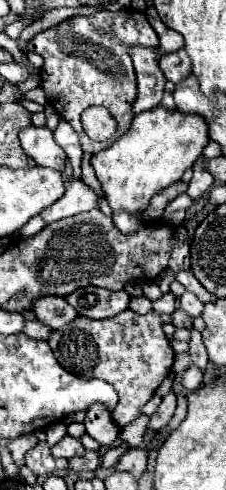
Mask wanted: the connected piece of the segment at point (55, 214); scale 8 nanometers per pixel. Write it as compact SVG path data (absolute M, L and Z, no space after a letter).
M67 181L65 195L49 209L43 209L41 217L45 219L45 223L53 223L83 211L91 211L93 207L97 207L97 193L83 181Z

